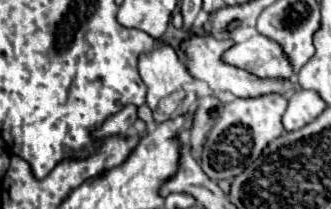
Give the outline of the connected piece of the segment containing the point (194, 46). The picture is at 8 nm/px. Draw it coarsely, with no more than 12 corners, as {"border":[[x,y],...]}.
{"border":[[190,34],[190,74],[212,92],[238,98],[288,94],[288,79],[262,79],[222,62],[232,40]]}

